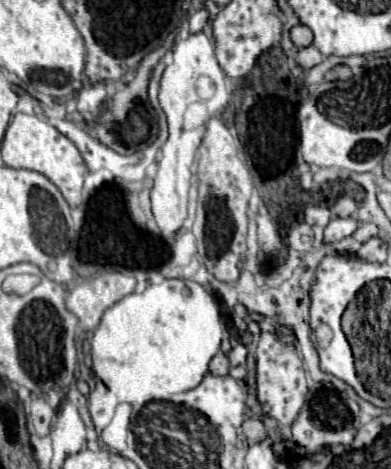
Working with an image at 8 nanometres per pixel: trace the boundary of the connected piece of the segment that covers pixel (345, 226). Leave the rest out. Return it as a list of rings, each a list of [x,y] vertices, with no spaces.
[[[334,217],[328,227],[324,229],[324,243],[334,243],[334,241],[340,241],[348,235],[354,233],[354,229],[358,227],[358,223],[348,217],[348,219],[340,219],[340,217]]]

